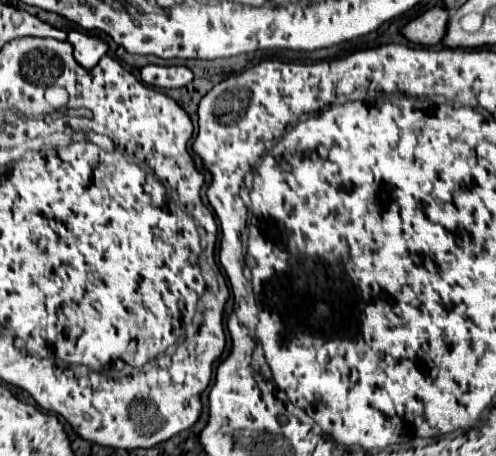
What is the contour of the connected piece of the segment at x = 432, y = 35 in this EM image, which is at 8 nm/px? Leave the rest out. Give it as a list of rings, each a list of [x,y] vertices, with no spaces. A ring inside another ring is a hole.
[[[434,6],[430,10],[426,10],[422,16],[418,16],[416,20],[408,22],[402,32],[404,36],[414,42],[414,44],[422,44],[422,46],[440,46],[442,38],[446,36],[446,26],[448,26],[450,14],[444,6]]]

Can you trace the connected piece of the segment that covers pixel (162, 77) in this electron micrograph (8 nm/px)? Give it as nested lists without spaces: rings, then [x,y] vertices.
[[[148,64],[140,70],[142,80],[154,88],[182,88],[192,82],[194,74],[186,66],[158,66]]]

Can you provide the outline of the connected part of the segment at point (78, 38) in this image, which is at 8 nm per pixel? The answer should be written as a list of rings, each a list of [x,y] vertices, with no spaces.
[[[70,32],[68,34],[68,42],[74,46],[74,58],[80,66],[84,68],[94,68],[98,64],[98,60],[108,52],[108,44],[98,40],[98,38],[92,38],[92,36],[86,36],[82,32]]]

